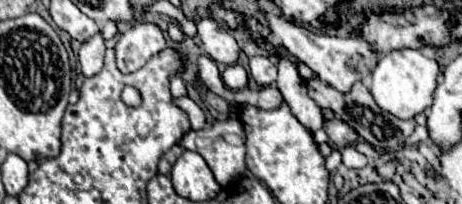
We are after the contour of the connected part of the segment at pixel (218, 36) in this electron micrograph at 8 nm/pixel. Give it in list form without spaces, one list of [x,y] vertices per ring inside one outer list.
[[[205,16],[201,22],[197,22],[197,34],[199,40],[205,46],[205,52],[225,66],[233,66],[239,60],[239,44],[237,40],[213,18]]]

